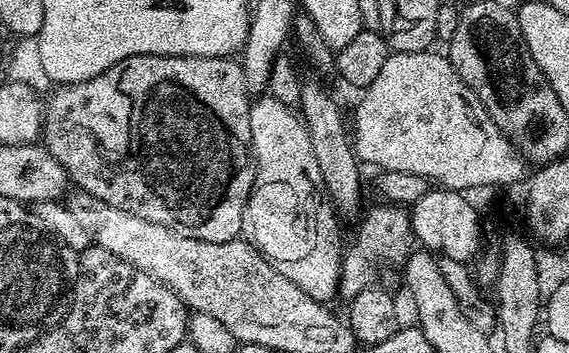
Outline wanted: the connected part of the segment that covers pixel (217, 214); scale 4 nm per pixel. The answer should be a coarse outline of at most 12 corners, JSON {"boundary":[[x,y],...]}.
{"boundary":[[133,55],[44,103],[75,188],[242,235],[237,58]]}

